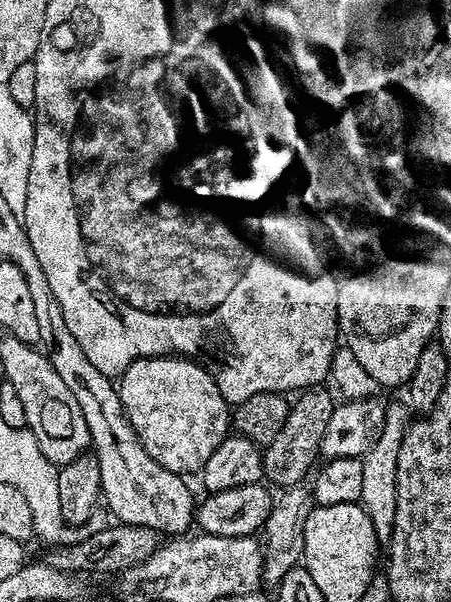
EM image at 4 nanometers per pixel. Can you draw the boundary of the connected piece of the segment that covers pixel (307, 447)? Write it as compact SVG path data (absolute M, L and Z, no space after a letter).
M306 388L296 395L297 402L295 398L290 405L287 424L283 424L279 436L275 436L275 440L271 440L271 444L264 447L266 483L274 487L277 485L277 488L300 486L310 477L314 469L313 461L318 461L321 453L323 432L327 432L327 423L331 420L335 405L335 399L321 389L325 388Z

